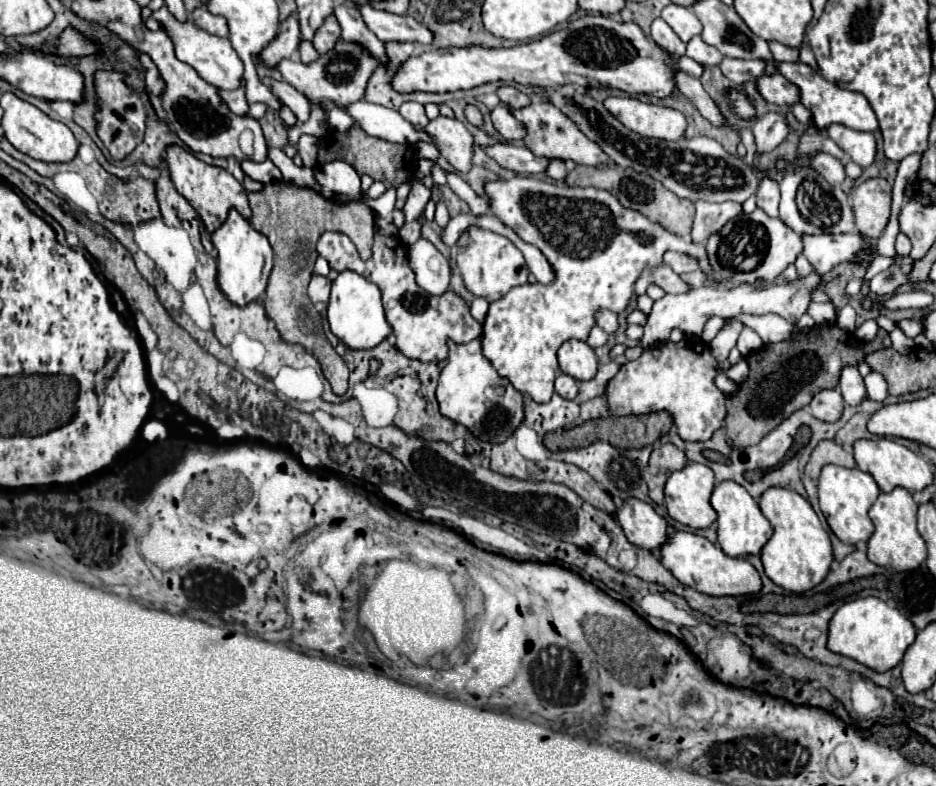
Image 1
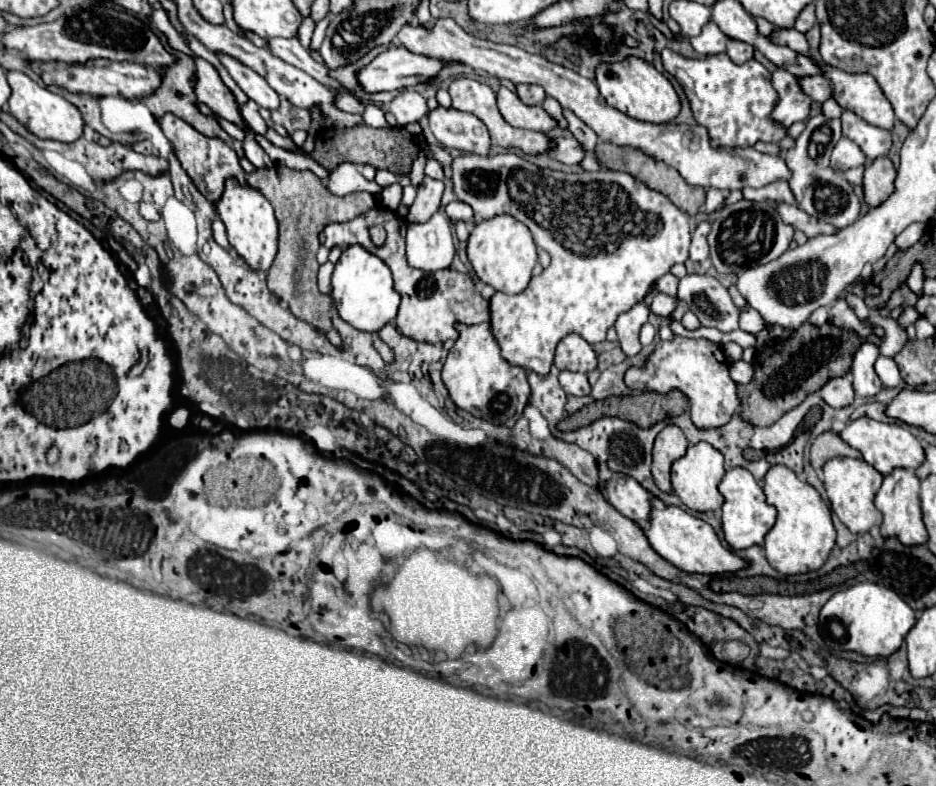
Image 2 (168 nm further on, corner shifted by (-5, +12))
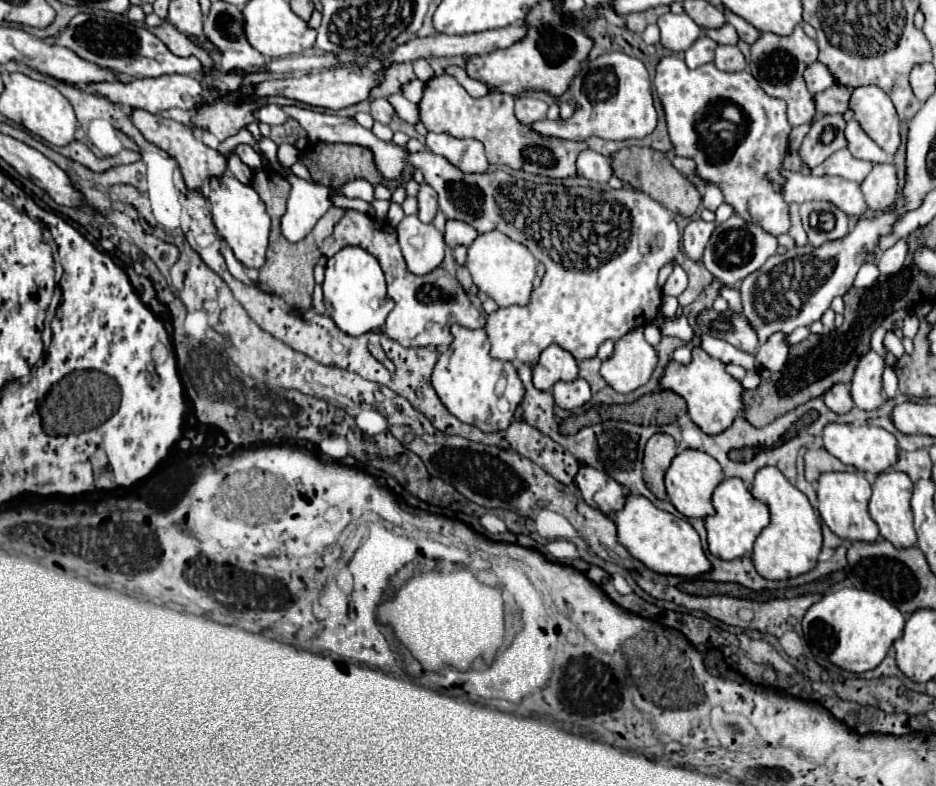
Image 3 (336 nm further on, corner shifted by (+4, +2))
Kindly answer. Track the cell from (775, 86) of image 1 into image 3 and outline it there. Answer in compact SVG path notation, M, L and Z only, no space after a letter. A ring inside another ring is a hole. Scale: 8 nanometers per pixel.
M836 84L814 96L816 112L820 114L844 114L848 110L852 90L844 84Z

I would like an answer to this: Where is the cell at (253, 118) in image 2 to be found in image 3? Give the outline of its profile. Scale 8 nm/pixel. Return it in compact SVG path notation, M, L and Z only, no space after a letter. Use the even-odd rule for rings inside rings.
M262 138L262 140L258 142L258 148L260 148L260 152L264 154L264 158L266 158L268 166L270 166L270 168L274 168L274 170L278 170L278 172L282 172L282 164L276 160L278 146L276 146L270 138Z

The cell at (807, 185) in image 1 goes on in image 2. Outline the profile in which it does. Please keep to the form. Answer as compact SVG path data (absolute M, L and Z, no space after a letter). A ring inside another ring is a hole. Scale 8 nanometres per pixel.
M817 114L805 122L805 130L795 138L795 144L785 152L783 158L791 170L789 188L795 194L797 206L801 206L801 210L823 222L829 222L837 228L845 228L859 218L861 202L853 192L853 186L845 182L843 172L835 172L829 166L831 150L839 138L841 138L841 122Z

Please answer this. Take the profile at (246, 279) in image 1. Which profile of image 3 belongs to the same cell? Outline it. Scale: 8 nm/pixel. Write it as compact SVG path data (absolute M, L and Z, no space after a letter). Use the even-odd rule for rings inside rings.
M226 172L220 178L210 180L208 200L212 204L212 220L218 228L218 234L232 248L234 256L248 268L260 268L264 264L264 254L268 248L270 216L256 190L250 184L242 184Z

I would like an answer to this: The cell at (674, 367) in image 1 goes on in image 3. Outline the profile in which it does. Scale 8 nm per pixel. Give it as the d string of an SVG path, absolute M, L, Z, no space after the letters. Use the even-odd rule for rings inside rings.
M696 346L692 350L692 362L688 366L682 366L678 362L670 362L662 380L660 380L660 388L662 390L672 390L676 394L680 394L686 404L688 404L688 412L690 418L696 426L700 426L706 434L720 434L724 432L736 418L736 414L742 410L742 384L732 378L726 372L726 364L708 356L700 346Z

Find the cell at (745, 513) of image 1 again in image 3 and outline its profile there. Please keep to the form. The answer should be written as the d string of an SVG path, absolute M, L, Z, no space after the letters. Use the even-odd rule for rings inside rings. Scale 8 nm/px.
M726 478L724 482L720 482L718 488L714 490L712 502L714 502L716 514L706 518L710 554L716 558L722 558L722 560L734 560L740 556L750 556L754 540L770 524L768 506L764 502L756 500L740 478Z

